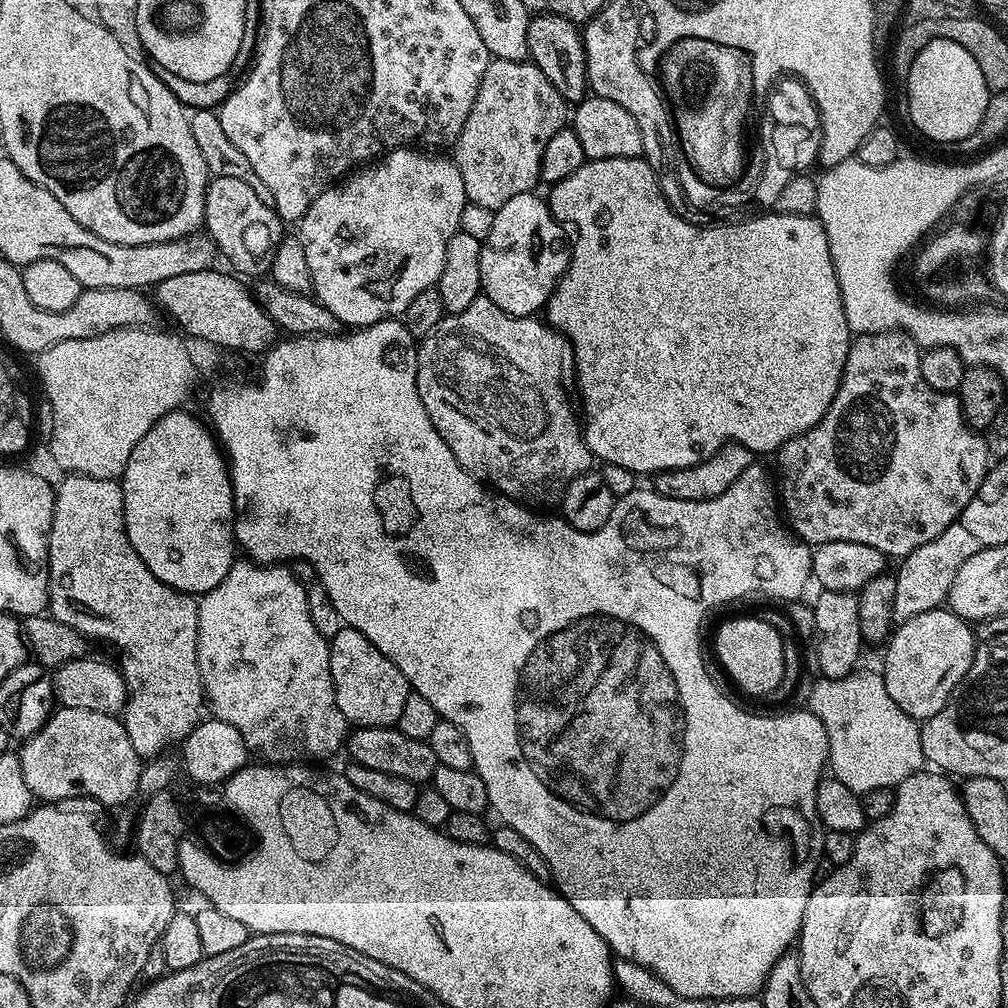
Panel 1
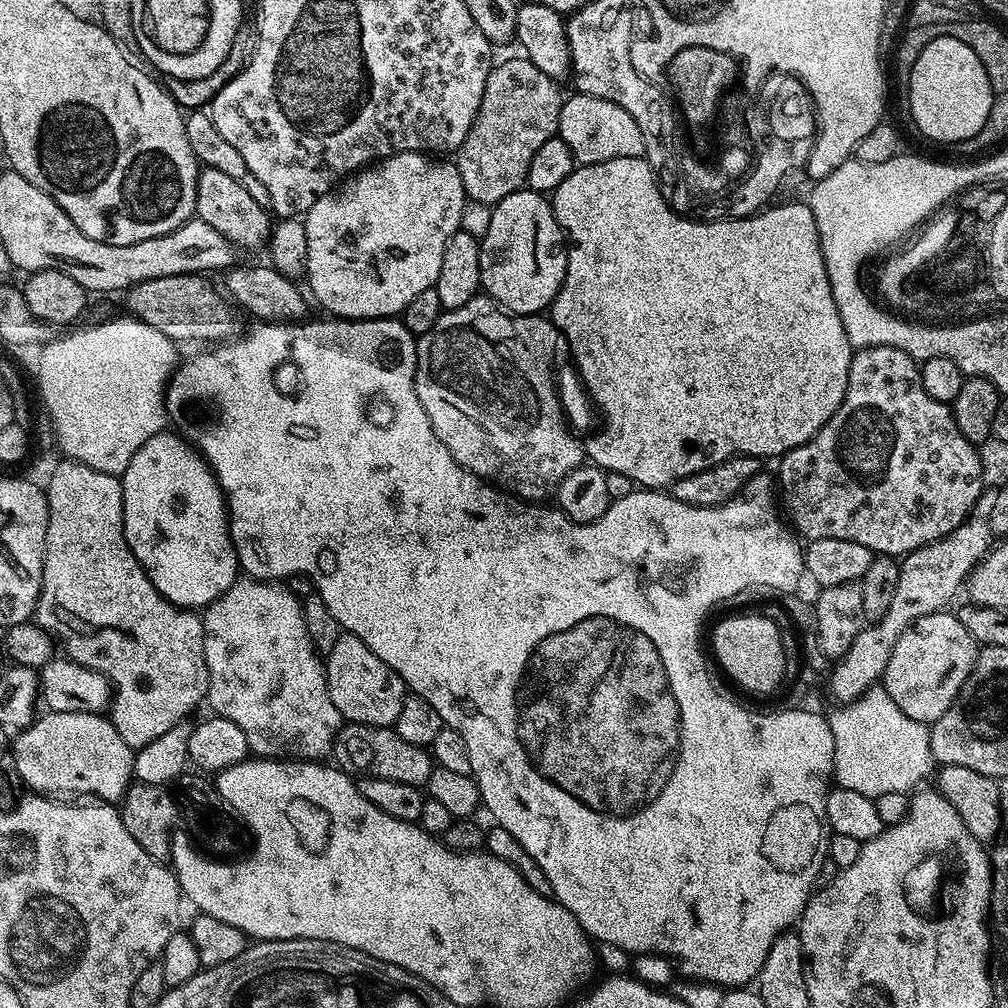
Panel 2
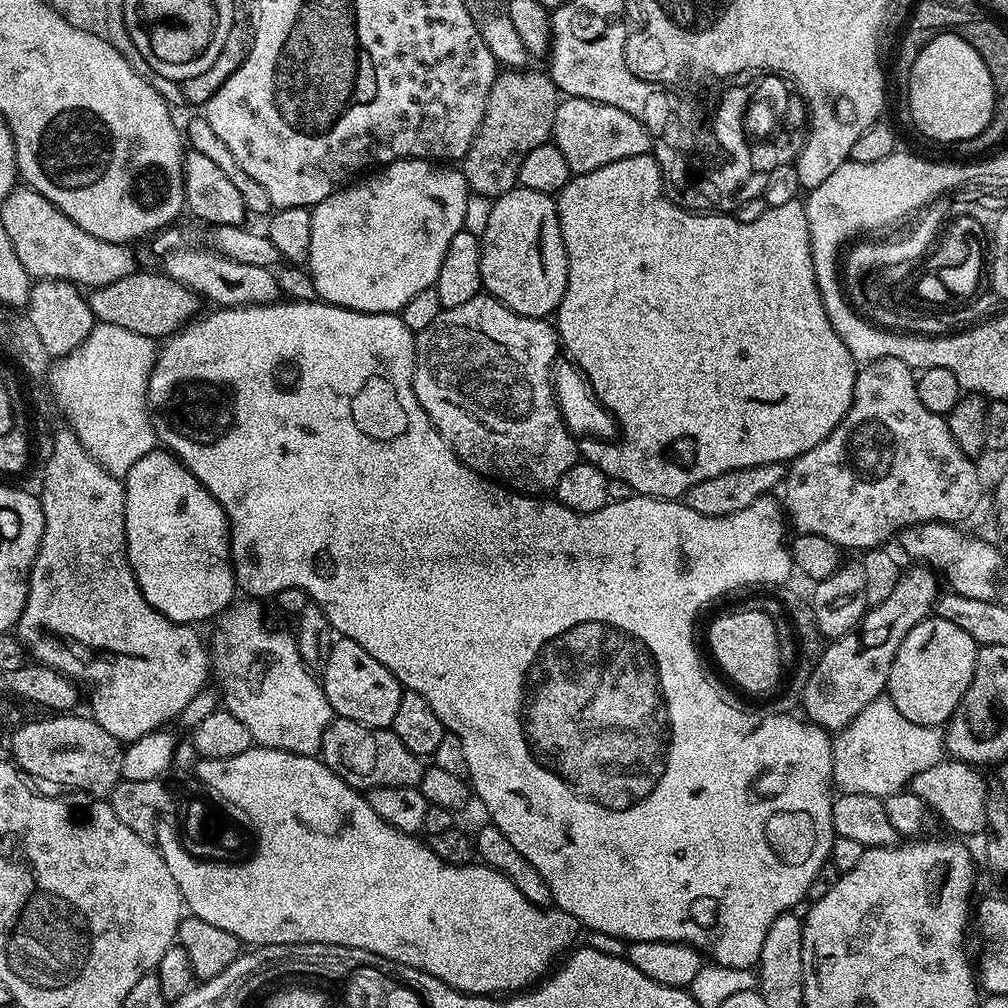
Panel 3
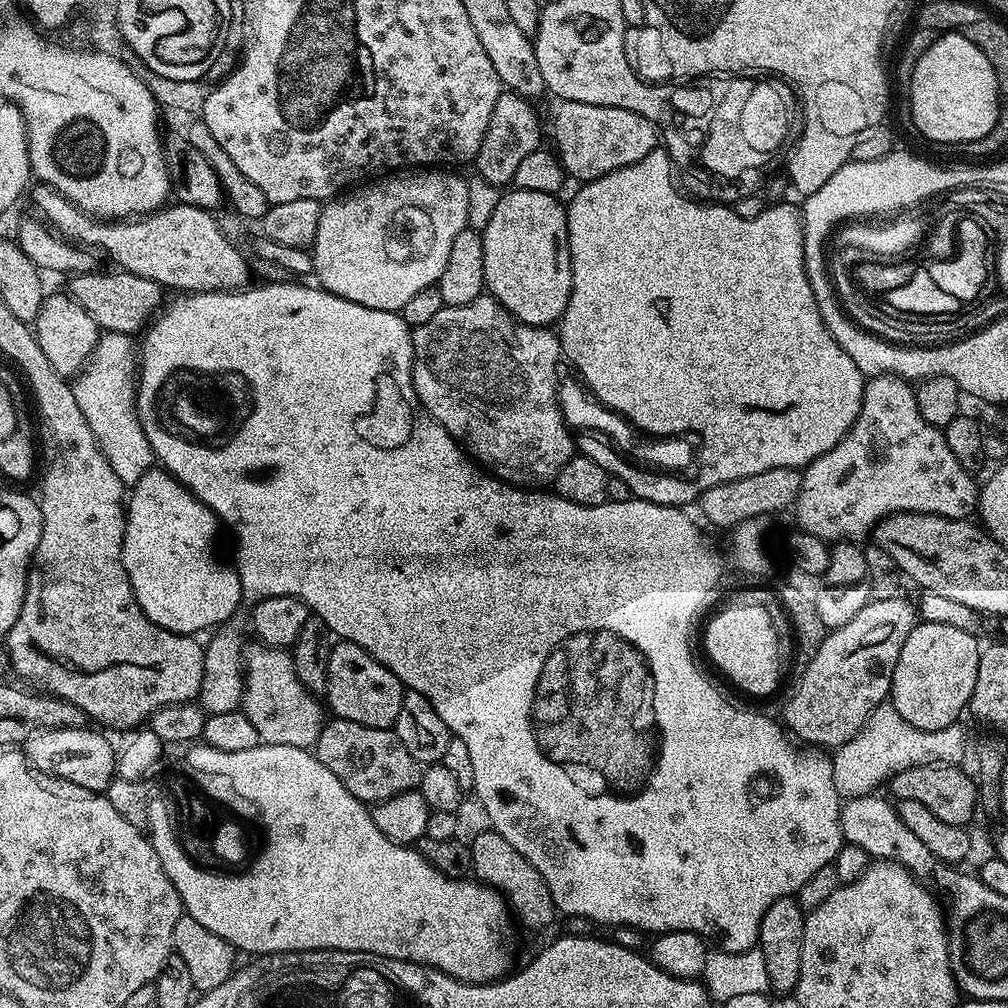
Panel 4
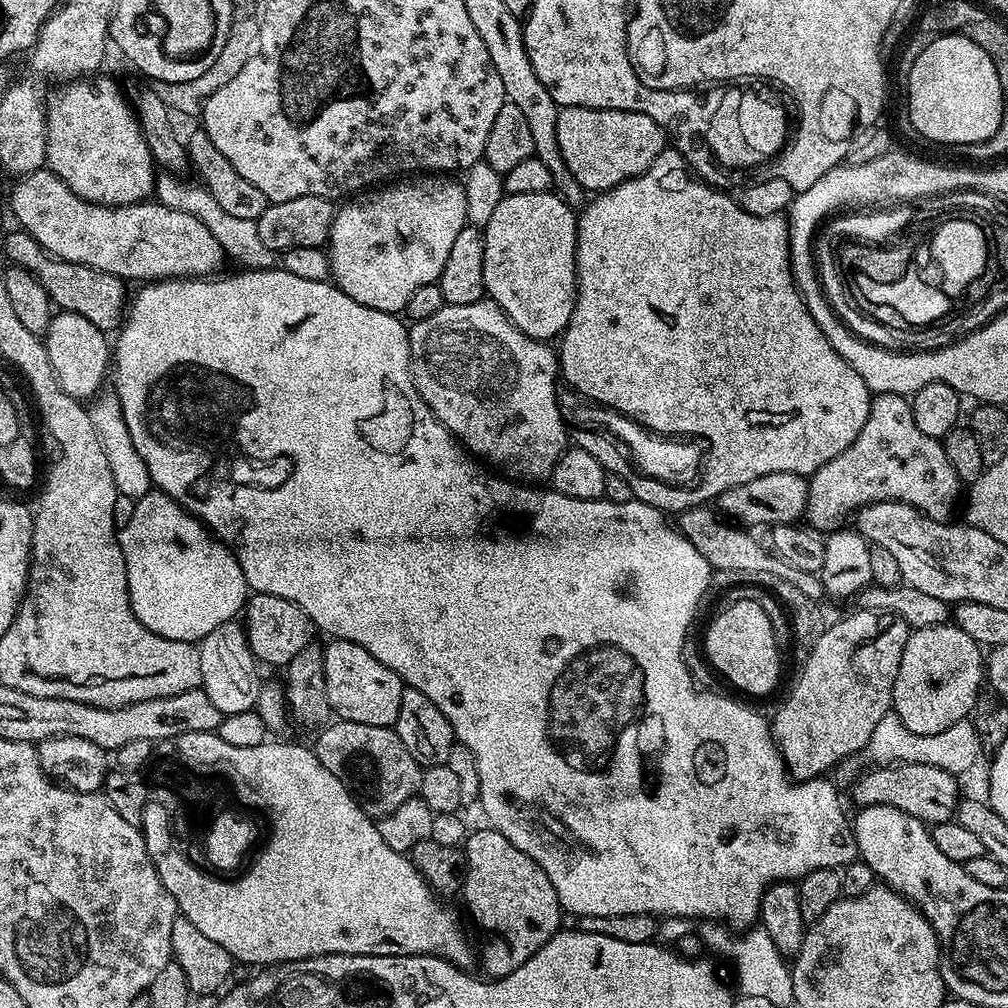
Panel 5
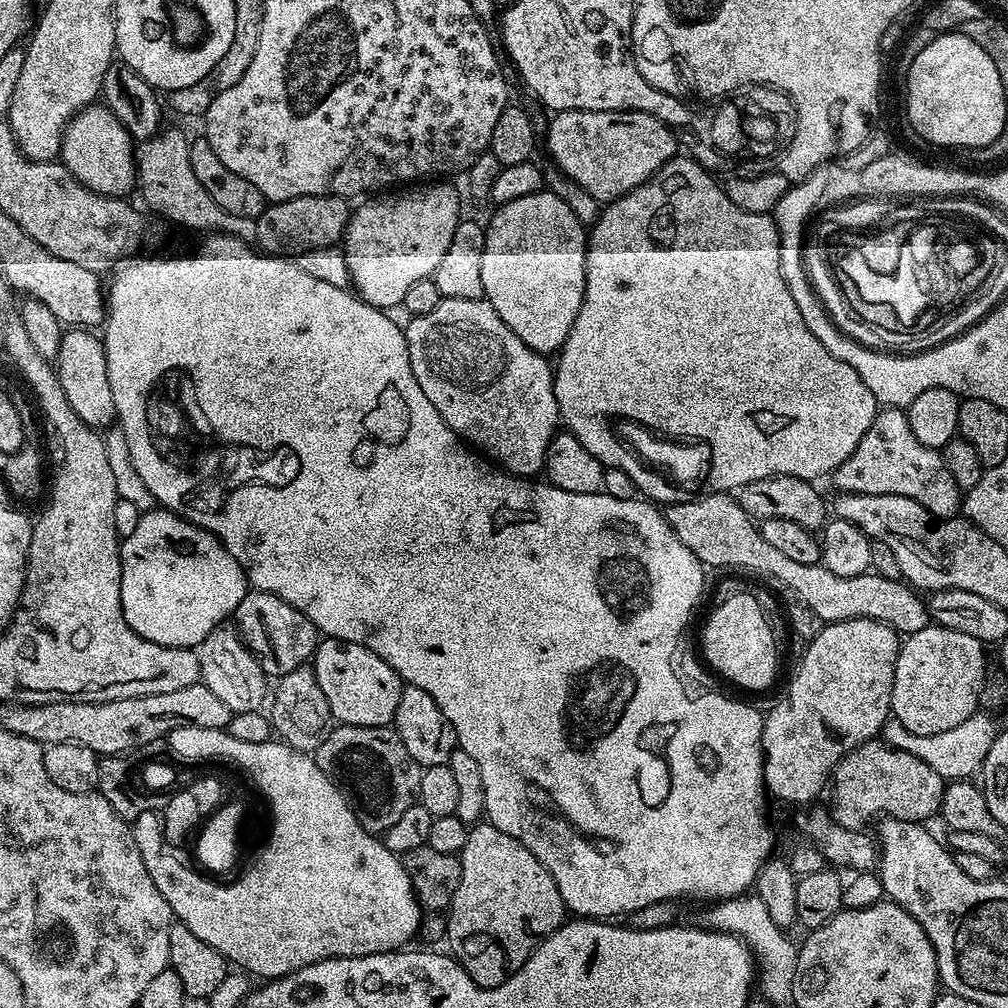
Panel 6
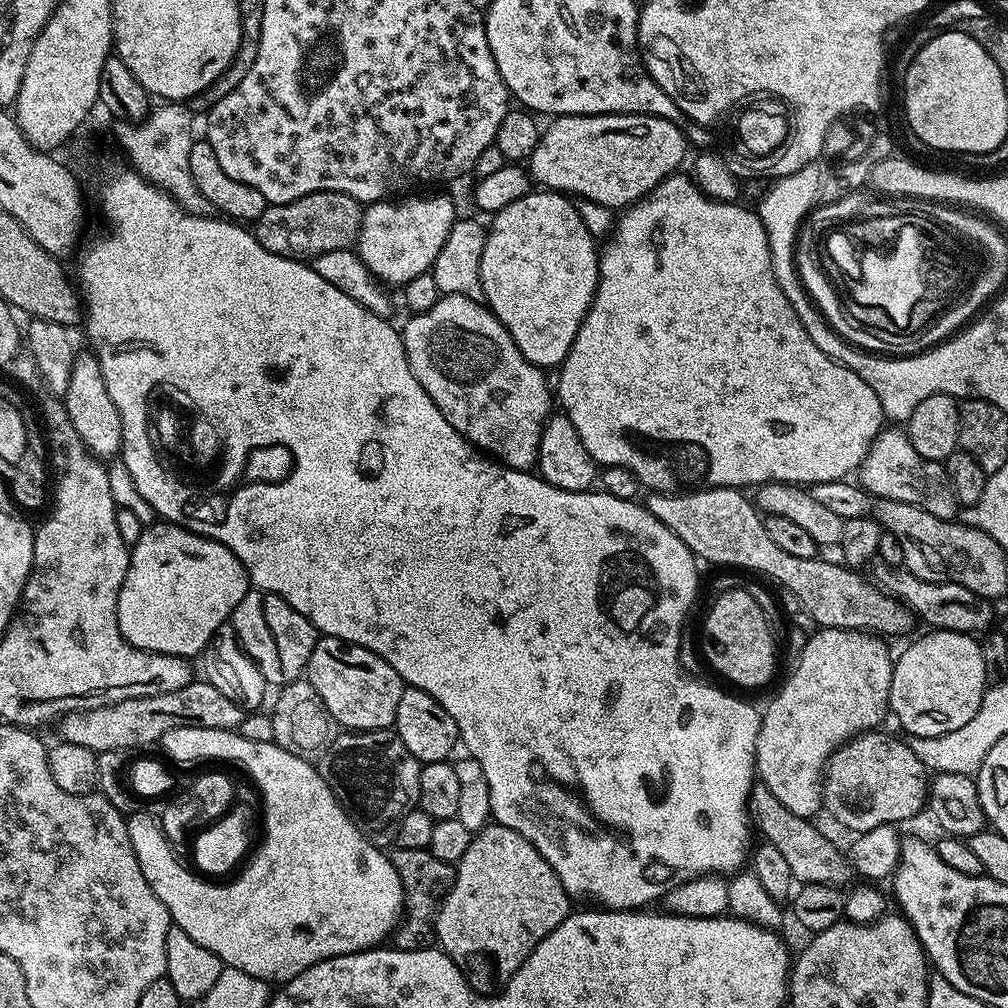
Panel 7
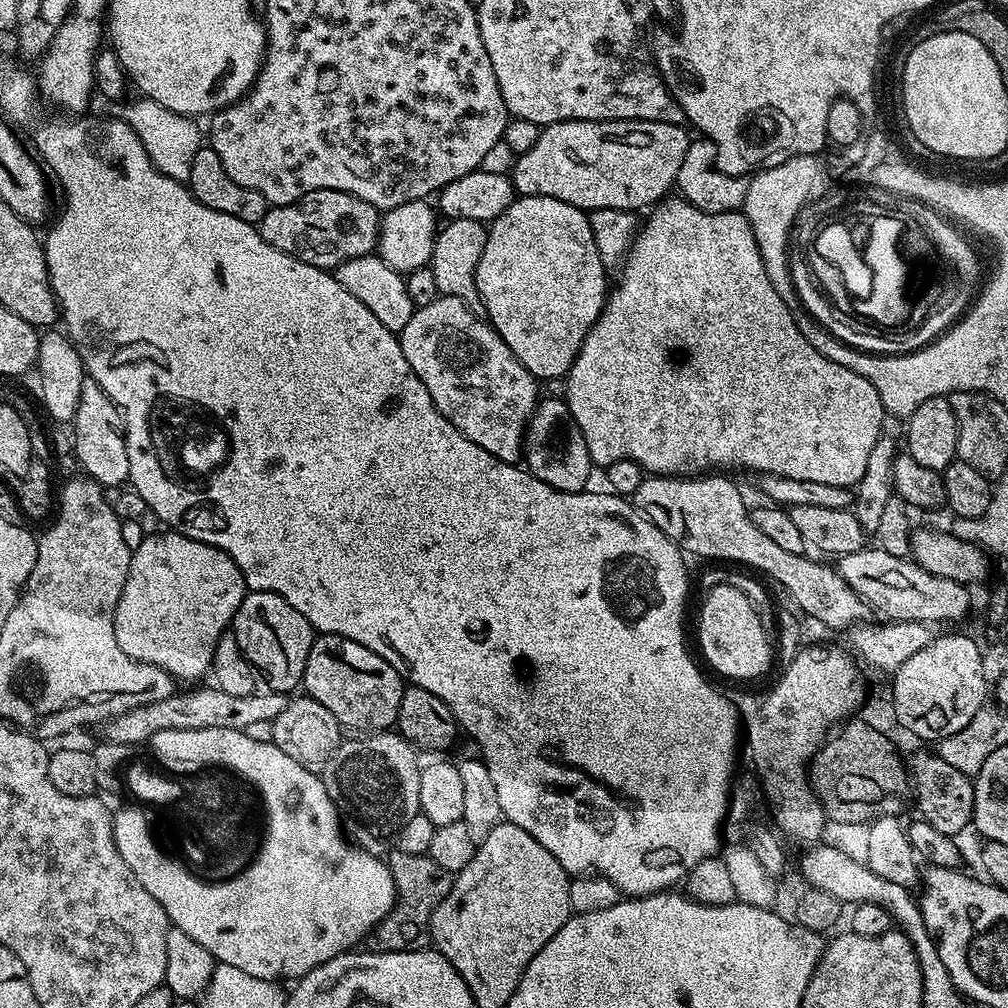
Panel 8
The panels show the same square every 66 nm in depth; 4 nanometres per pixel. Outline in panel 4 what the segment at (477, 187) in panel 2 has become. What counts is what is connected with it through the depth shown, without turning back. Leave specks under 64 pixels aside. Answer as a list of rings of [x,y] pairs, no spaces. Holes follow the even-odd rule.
[[[501,91],[498,102],[494,102],[494,114],[490,114],[490,126],[486,126],[486,138],[482,138],[482,146],[478,146],[474,161],[475,175],[497,186],[512,184],[518,165],[542,144],[540,116],[532,104],[535,103],[529,97],[520,96],[517,92]]]

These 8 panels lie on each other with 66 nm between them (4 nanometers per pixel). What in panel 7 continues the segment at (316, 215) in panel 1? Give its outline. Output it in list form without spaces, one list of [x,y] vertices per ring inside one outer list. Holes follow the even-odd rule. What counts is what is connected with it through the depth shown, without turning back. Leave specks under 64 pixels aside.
[[[420,194],[405,195],[399,202],[392,198],[379,200],[377,204],[367,205],[363,209],[364,223],[360,229],[358,251],[362,262],[366,262],[376,279],[388,286],[403,286],[410,282],[410,278],[418,278],[418,274],[429,271],[438,258],[438,250],[442,250],[442,242],[446,242],[446,234],[450,234],[450,226],[458,218],[450,197],[416,195]]]

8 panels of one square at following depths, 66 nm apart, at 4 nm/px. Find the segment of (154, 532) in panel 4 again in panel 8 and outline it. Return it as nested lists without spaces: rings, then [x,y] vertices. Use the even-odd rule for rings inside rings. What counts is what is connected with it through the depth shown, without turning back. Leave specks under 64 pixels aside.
[[[161,530],[155,534],[145,535],[143,539],[144,541],[140,545],[135,545],[132,561],[130,562],[130,570],[126,578],[126,586],[122,586],[122,594],[118,598],[116,617],[114,618],[114,634],[118,638],[118,646],[122,646],[122,650],[126,650],[126,654],[130,654],[130,658],[134,658],[138,662],[150,662],[154,666],[166,670],[172,675],[173,681],[199,681],[196,680],[199,676],[209,675],[210,669],[213,667],[216,644],[219,642],[221,636],[229,631],[231,622],[235,618],[235,612],[238,610],[239,604],[243,602],[246,593],[244,576],[238,570],[235,562],[225,552],[209,544],[198,542],[189,536],[184,536],[181,532]]]

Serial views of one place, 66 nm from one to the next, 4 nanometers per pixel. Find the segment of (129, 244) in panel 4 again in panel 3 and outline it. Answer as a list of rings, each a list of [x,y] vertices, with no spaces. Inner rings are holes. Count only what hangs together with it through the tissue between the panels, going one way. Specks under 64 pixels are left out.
[[[168,226],[151,237],[150,242],[152,242],[153,254],[158,259],[164,260],[164,268],[162,267],[163,275],[182,282],[182,286],[191,289],[197,296],[205,301],[213,300],[213,305],[221,308],[245,308],[251,304],[274,304],[281,299],[282,293],[273,269],[263,268],[262,266],[249,266],[247,262],[236,262],[208,246],[199,248],[196,245],[195,234],[188,228],[180,227]]]

